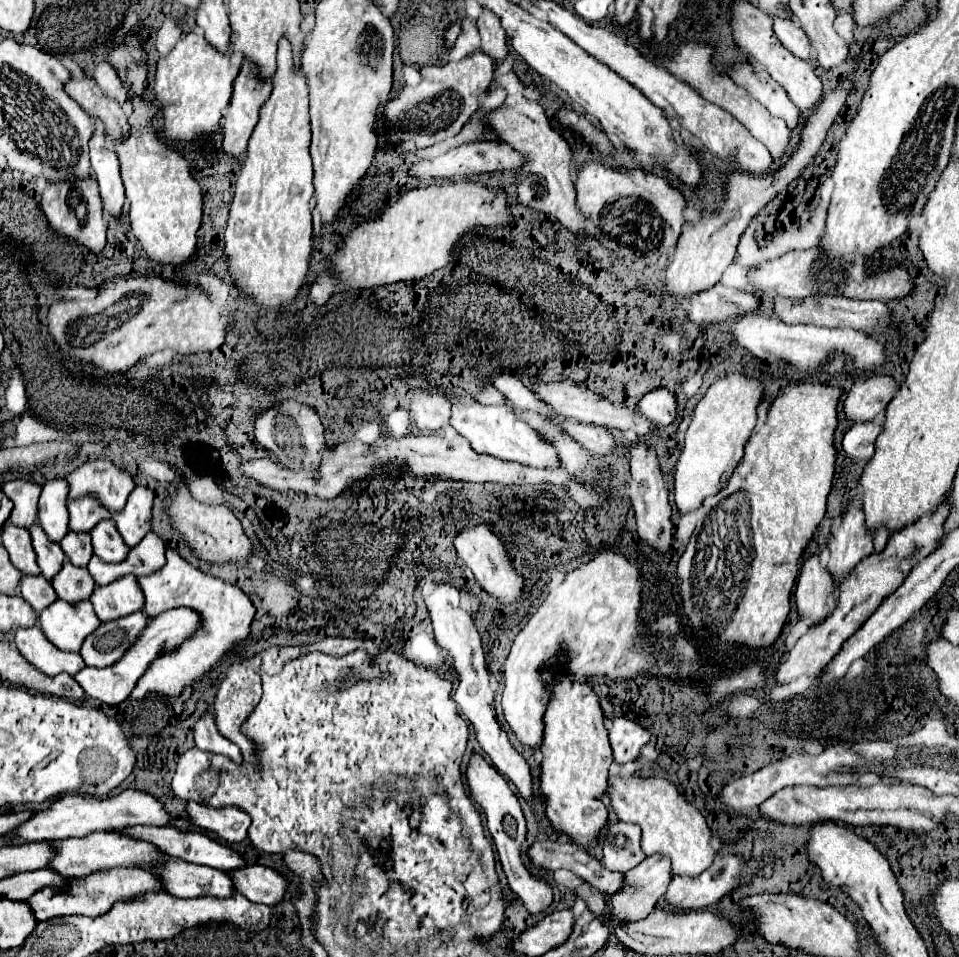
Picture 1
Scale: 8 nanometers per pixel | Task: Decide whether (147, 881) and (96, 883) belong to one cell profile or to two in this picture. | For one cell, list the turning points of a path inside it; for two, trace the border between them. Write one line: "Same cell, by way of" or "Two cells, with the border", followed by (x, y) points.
Same cell, by way of (120, 893)

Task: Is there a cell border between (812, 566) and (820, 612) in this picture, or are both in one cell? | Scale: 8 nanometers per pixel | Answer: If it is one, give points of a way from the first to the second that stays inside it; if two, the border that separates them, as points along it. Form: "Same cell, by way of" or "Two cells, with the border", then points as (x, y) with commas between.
Same cell, by way of (817, 580)

